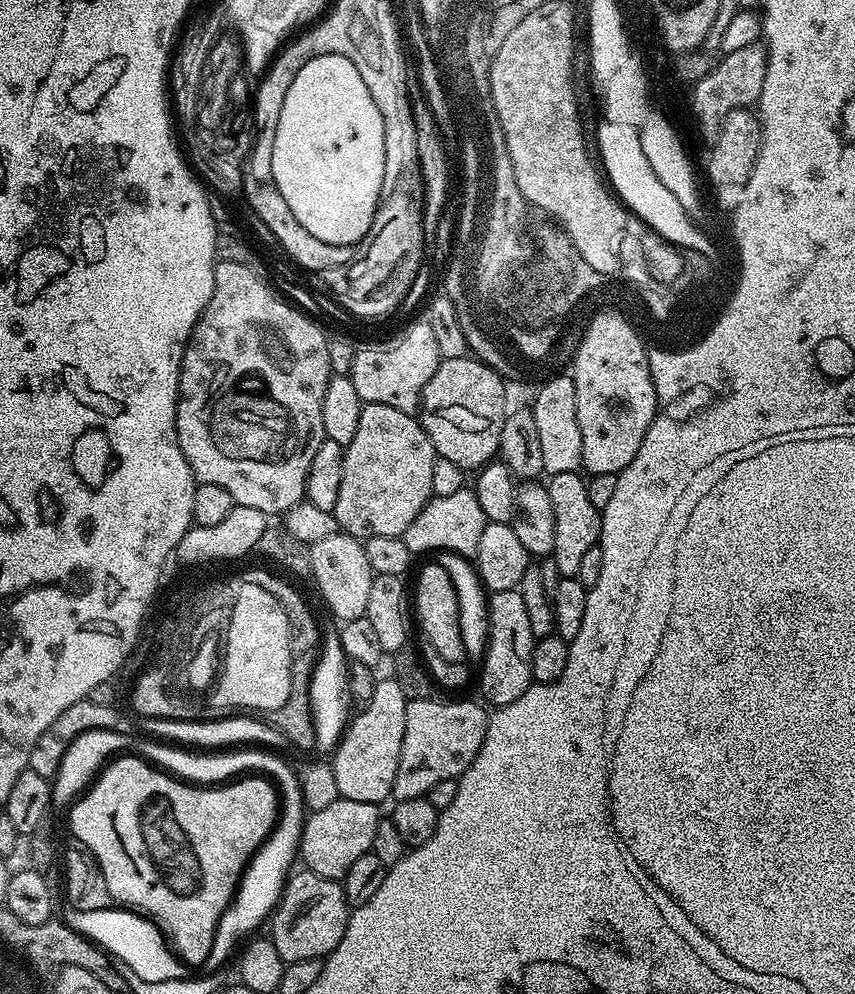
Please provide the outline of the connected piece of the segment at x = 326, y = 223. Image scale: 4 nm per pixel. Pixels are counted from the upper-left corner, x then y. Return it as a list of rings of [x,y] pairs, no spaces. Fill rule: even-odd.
[[[322,54],[310,58],[298,74],[294,74],[294,82],[290,86],[290,91],[286,94],[286,102],[282,105],[282,118],[278,118],[278,134],[274,134],[274,162],[271,183],[286,198],[286,206],[294,213],[294,218],[314,238],[322,238],[322,242],[330,242],[338,246],[347,244],[356,246],[367,237],[372,231],[372,219],[375,217],[377,208],[381,205],[382,193],[385,191],[386,173],[390,165],[386,162],[388,153],[388,142],[384,138],[384,127],[382,126],[382,114],[378,114],[378,106],[374,106],[374,98],[370,98],[370,90],[366,90],[366,82],[362,82],[362,74],[358,74],[358,66],[350,62],[350,58],[339,56],[338,54]]]

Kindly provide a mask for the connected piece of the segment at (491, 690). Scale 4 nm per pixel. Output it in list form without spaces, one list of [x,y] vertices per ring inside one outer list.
[[[515,588],[493,592],[488,596],[488,628],[492,633],[488,636],[488,653],[484,656],[484,669],[480,672],[480,688],[484,691],[483,699],[492,706],[503,706],[514,702],[533,683],[530,670],[530,654],[534,637],[530,630],[530,618],[526,618],[526,605],[522,603],[522,594]]]

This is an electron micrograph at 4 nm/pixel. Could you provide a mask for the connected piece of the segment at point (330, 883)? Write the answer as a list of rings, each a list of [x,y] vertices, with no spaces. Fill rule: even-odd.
[[[307,870],[298,872],[285,883],[270,920],[270,938],[274,946],[278,946],[278,954],[282,954],[288,964],[329,956],[338,946],[338,942],[342,942],[342,934],[346,934],[350,915],[350,905],[344,897],[341,881],[322,878]]]

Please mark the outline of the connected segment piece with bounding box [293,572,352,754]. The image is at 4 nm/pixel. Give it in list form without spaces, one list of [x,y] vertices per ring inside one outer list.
[[[297,573],[293,575],[297,588],[305,592],[305,600],[311,606],[317,623],[322,633],[320,656],[316,660],[314,674],[311,676],[310,698],[311,716],[314,718],[316,748],[319,751],[329,753],[339,743],[347,723],[350,719],[352,709],[351,692],[348,686],[348,659],[342,650],[341,636],[335,617],[329,610],[319,591],[316,590],[317,582],[313,574]]]

